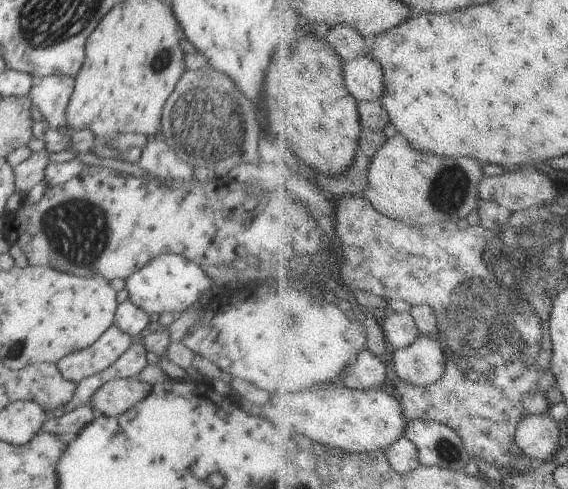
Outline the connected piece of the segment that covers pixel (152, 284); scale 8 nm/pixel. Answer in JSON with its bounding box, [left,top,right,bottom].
[126,254,216,315]

